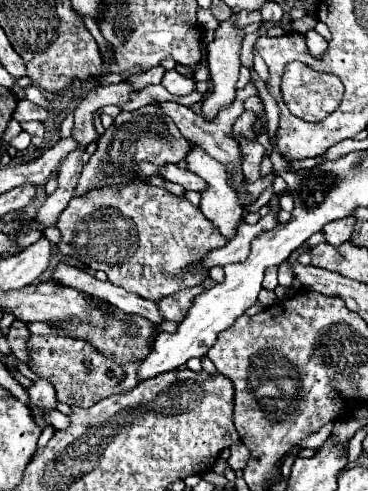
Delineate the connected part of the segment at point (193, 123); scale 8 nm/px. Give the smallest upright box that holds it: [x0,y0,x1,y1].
[160,84,256,194]

